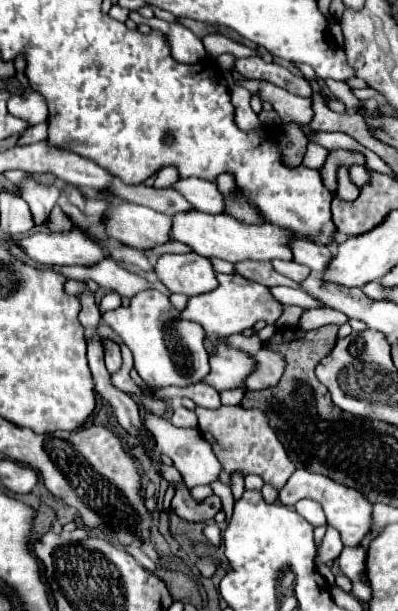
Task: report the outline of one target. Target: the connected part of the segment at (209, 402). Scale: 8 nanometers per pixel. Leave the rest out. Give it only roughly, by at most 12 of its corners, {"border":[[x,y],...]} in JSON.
{"border":[[208,384],[160,388],[158,398],[190,398],[202,408],[220,408]]}

